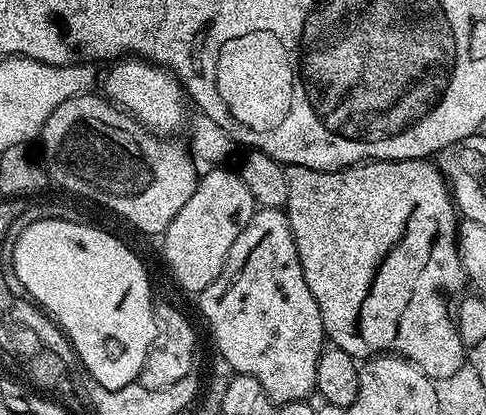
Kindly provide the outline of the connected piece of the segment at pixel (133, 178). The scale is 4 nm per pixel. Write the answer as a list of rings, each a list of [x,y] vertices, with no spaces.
[[[88,93],[57,105],[57,109],[49,113],[49,121],[45,121],[41,132],[41,159],[52,184],[60,183],[73,194],[84,195],[85,198],[116,211],[137,230],[159,237],[167,230],[169,221],[177,217],[177,212],[184,207],[185,201],[193,197],[193,189],[199,184],[200,177],[200,172],[195,171],[197,163],[192,152],[184,144],[183,148],[181,144],[171,142],[175,141],[144,127],[102,94]]]

